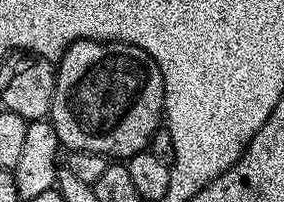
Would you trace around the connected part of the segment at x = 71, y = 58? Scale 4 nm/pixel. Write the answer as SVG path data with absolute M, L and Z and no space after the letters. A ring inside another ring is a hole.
M83 39L74 45L70 45L64 50L56 63L56 84L54 85L54 97L52 98L52 109L50 121L60 138L61 148L68 151L89 151L90 153L102 153L116 161L126 161L132 155L137 155L151 144L154 132L161 130L162 120L164 119L164 82L162 81L162 69L142 49L138 49L129 43L100 43L97 39Z

